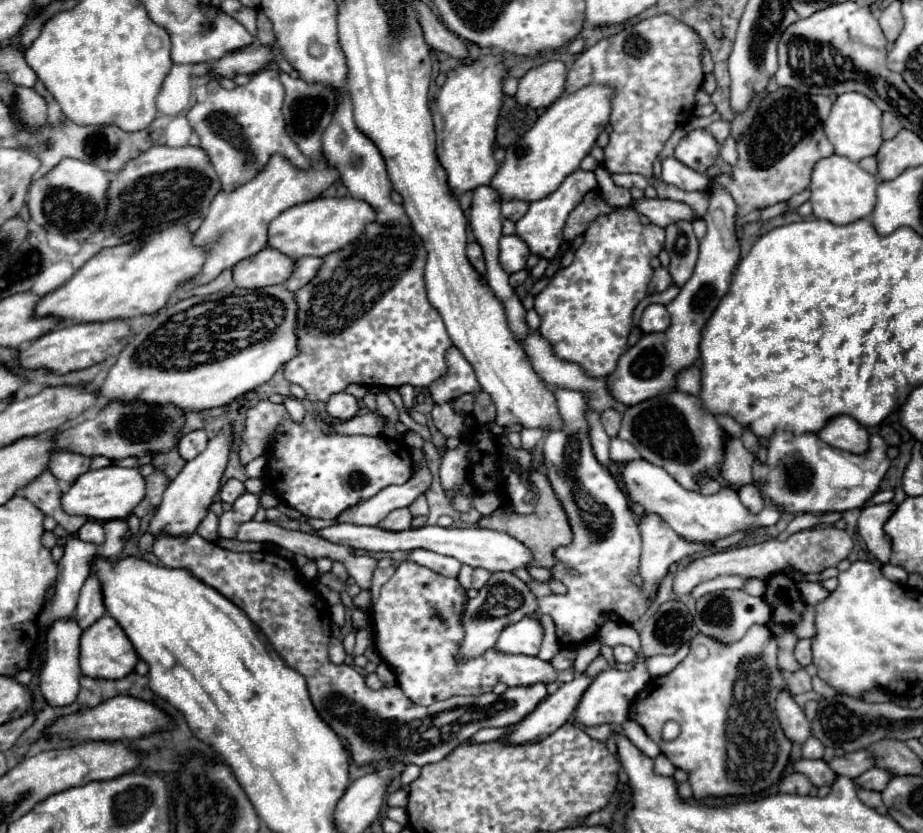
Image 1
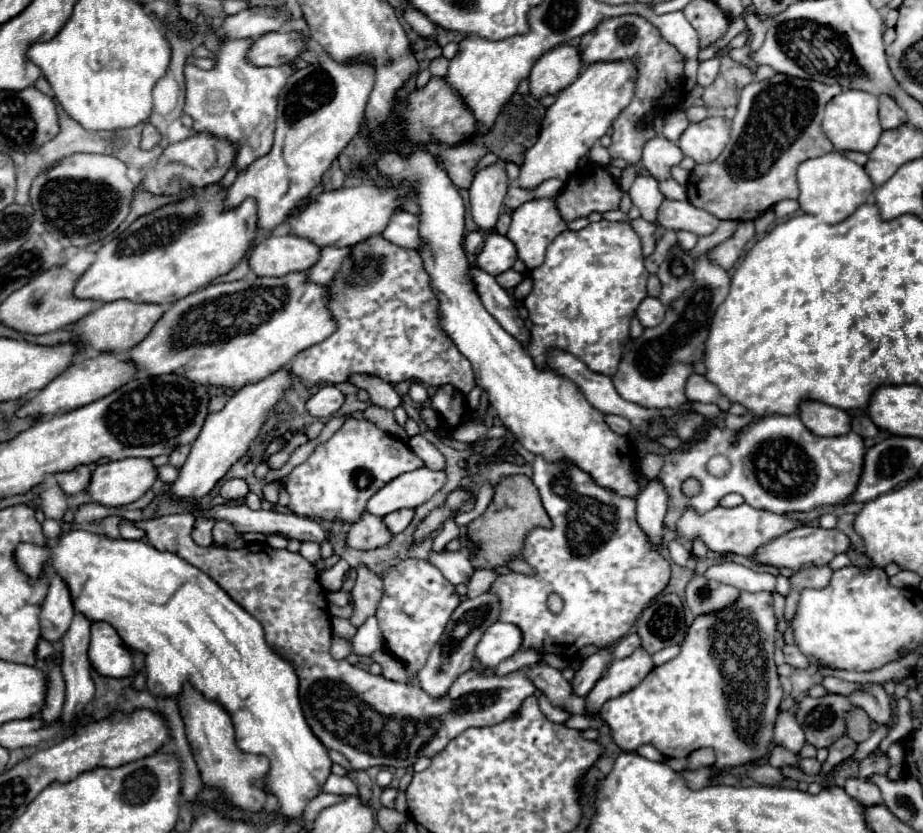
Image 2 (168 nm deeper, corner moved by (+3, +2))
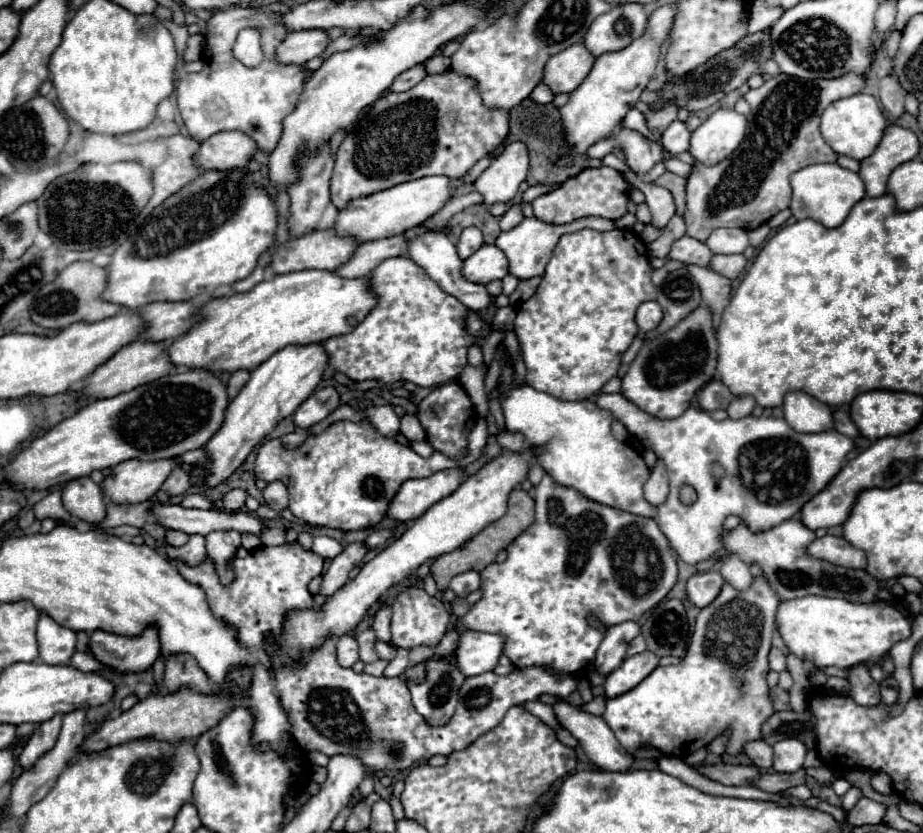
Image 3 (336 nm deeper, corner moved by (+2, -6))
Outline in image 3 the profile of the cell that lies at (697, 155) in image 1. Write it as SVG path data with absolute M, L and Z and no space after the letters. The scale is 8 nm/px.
M718 109L690 137L690 153L704 165L716 165L726 159L742 141L746 117L734 109Z

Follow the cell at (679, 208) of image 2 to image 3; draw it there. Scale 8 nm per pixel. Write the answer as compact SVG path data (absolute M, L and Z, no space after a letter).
M714 229L706 245L712 253L742 253L748 247L748 233L744 229Z

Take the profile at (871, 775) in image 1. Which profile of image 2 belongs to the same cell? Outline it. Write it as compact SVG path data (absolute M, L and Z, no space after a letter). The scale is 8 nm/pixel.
M857 777L847 779L845 791L849 793L849 797L853 797L865 809L869 805L881 805L883 803L883 797L881 797L879 787L873 785L871 781L867 781L867 779L857 779Z

